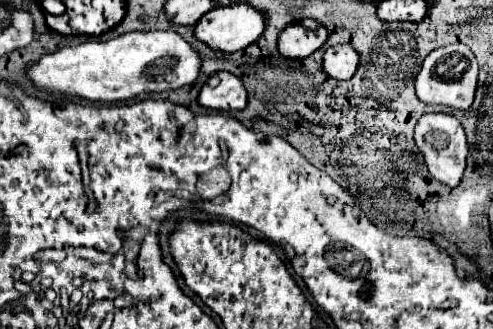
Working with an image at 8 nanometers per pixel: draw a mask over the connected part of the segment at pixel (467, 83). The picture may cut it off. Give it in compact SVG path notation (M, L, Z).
M449 44L433 50L415 78L415 94L425 104L449 106L455 110L467 110L473 102L473 94L477 88L477 60L473 52L465 44Z

